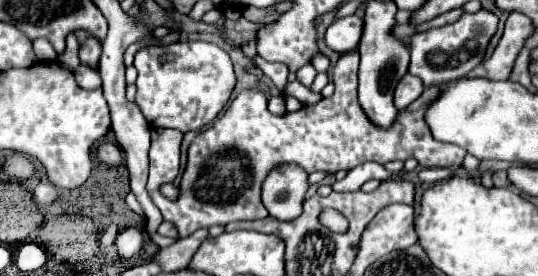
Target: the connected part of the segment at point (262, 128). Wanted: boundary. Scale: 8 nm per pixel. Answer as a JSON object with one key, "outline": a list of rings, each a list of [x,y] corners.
{"outline":[[[346,53],[340,57],[338,61],[340,65],[334,67],[334,85],[336,91],[334,95],[318,101],[316,105],[310,107],[302,107],[300,111],[294,113],[286,113],[282,117],[276,117],[268,111],[266,107],[266,95],[262,89],[254,87],[254,89],[244,89],[242,93],[236,95],[236,99],[232,101],[232,105],[226,109],[226,113],[214,121],[214,127],[206,129],[204,133],[198,133],[196,139],[192,141],[190,149],[188,149],[188,163],[180,181],[180,195],[176,201],[164,197],[161,192],[156,195],[154,191],[150,191],[150,197],[153,203],[158,207],[164,221],[170,221],[176,225],[180,237],[188,237],[198,229],[206,229],[212,225],[228,225],[232,221],[254,221],[254,219],[264,219],[268,217],[266,207],[260,201],[260,191],[262,191],[262,183],[268,177],[268,173],[282,163],[296,163],[300,165],[306,173],[314,173],[314,171],[324,171],[328,175],[340,171],[340,169],[354,169],[366,161],[376,161],[380,165],[400,159],[406,161],[408,157],[414,157],[420,167],[460,167],[466,151],[458,145],[452,143],[440,143],[432,137],[428,125],[424,123],[424,111],[428,109],[430,101],[436,99],[436,93],[440,93],[438,87],[426,87],[424,93],[412,103],[408,105],[404,111],[400,111],[400,121],[396,121],[388,131],[372,125],[366,117],[366,113],[362,111],[362,107],[358,105],[356,99],[356,89],[358,89],[358,53]]]}

